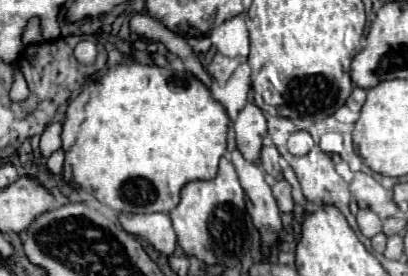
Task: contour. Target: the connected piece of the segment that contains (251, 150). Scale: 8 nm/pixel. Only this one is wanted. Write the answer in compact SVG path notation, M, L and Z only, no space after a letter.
M247 103L247 107L237 115L233 129L235 129L235 141L239 153L247 161L257 163L263 147L263 137L267 135L267 121L263 111L257 105Z

